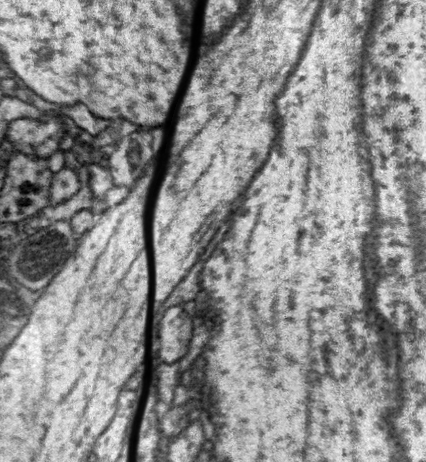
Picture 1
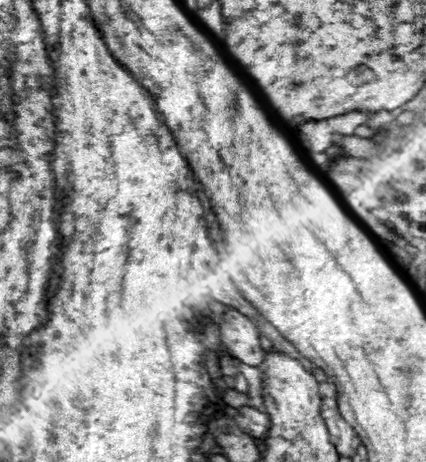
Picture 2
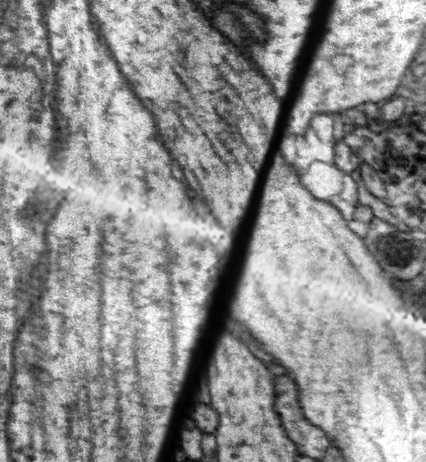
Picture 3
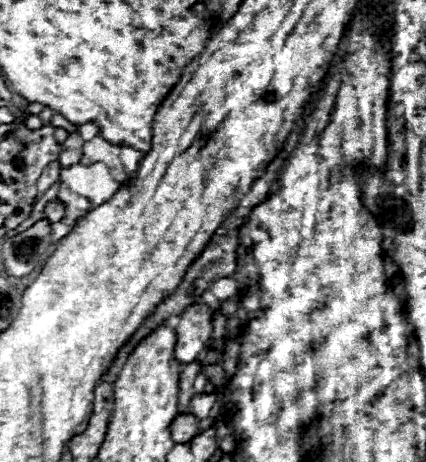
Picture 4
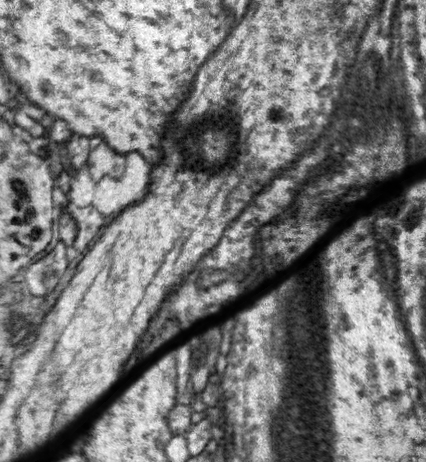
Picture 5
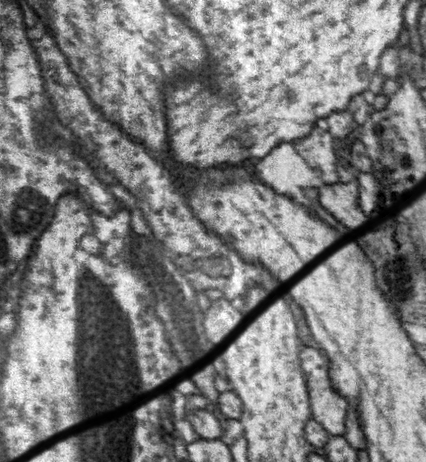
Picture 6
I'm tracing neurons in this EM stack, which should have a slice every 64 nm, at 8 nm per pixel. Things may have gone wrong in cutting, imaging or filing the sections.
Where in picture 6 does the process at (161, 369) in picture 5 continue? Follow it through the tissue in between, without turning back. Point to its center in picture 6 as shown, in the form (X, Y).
(260, 358)

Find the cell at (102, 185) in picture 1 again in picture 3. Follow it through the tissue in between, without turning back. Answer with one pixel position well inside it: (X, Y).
(345, 160)

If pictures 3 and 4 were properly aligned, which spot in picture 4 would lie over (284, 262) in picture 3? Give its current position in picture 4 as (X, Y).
(124, 262)

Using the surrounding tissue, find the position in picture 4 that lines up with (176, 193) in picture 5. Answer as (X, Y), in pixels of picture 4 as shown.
(171, 188)

